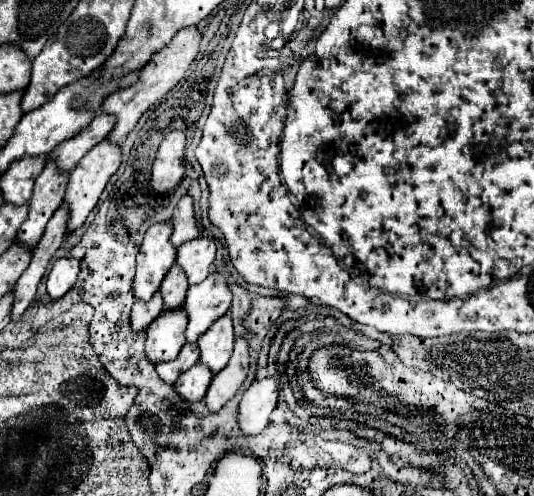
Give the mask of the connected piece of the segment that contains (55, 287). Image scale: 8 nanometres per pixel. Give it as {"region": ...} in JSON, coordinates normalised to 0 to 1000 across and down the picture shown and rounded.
{"region":[[[109,520],[97,532],[97,544],[90,552],[90,593],[94,601],[116,601],[142,569],[146,560],[146,524],[142,520]]]}

